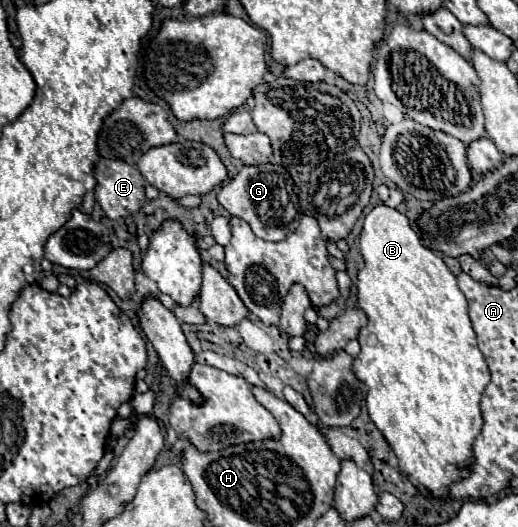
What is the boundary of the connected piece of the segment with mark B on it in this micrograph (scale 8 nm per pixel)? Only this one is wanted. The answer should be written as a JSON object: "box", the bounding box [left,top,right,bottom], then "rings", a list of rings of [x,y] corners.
{"box":[352,204,490,498],"rings":[[[376,204],[366,216],[364,216],[364,224],[362,224],[362,232],[360,232],[360,252],[362,252],[362,258],[364,258],[364,268],[360,268],[358,272],[358,284],[356,284],[356,304],[358,308],[368,316],[368,324],[364,328],[360,328],[358,332],[358,342],[360,342],[360,354],[354,358],[354,364],[352,364],[352,370],[354,374],[358,376],[358,380],[366,386],[366,408],[368,408],[368,414],[372,418],[372,422],[376,424],[376,428],[384,434],[384,438],[388,440],[390,448],[394,450],[394,454],[398,456],[398,466],[400,466],[400,472],[408,476],[408,480],[416,486],[416,484],[422,484],[426,486],[434,496],[438,498],[444,498],[448,494],[448,486],[466,476],[468,470],[460,470],[458,466],[460,464],[466,464],[472,460],[472,444],[474,444],[474,438],[480,434],[480,428],[482,428],[482,414],[480,414],[480,398],[482,398],[482,392],[486,388],[486,384],[490,382],[490,372],[488,372],[488,364],[486,364],[486,358],[482,356],[482,352],[478,350],[478,344],[476,344],[476,334],[474,334],[474,328],[472,328],[472,322],[470,322],[470,316],[468,316],[468,304],[466,304],[466,298],[464,294],[460,292],[458,284],[456,284],[456,276],[448,270],[446,262],[436,254],[432,252],[430,248],[424,248],[418,232],[412,228],[410,220],[406,214],[402,214],[400,210],[396,208],[390,208],[386,204]]]}

